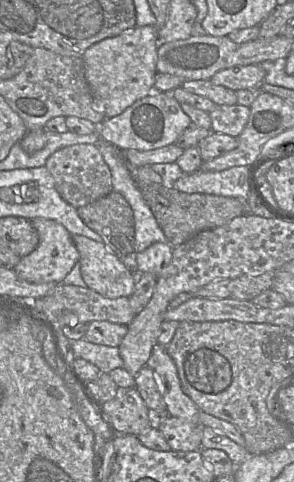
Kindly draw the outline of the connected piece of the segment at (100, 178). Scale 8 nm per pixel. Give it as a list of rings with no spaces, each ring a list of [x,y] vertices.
[[[81,143],[61,148],[47,159],[45,166],[52,175],[55,188],[61,197],[75,208],[84,206],[113,191],[110,169],[97,144]]]

